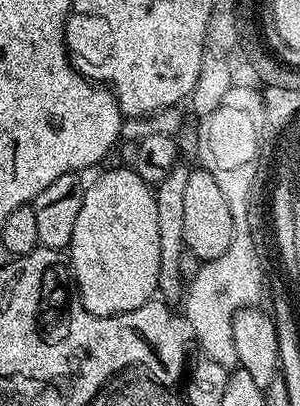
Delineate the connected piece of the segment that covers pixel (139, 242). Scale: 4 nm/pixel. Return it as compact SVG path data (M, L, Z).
M131 168L106 169L99 180L85 188L83 208L79 208L79 220L75 220L75 232L67 247L71 273L81 295L85 310L106 318L112 314L131 312L150 301L158 293L159 274L159 212L157 195L150 183L138 176Z

